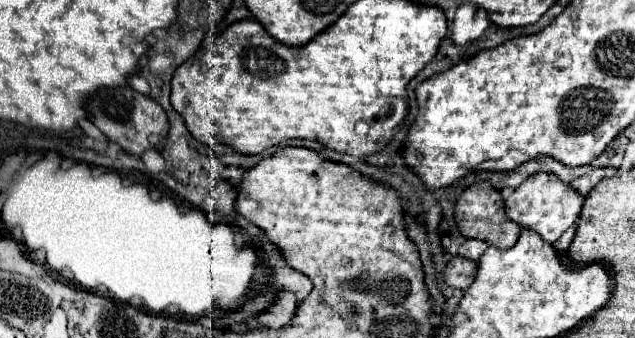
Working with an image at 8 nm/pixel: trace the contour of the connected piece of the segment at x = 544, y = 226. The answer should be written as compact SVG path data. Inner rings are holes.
M538 171L536 175L530 175L520 187L514 189L514 193L506 199L506 213L508 219L516 221L520 227L530 227L548 243L554 243L560 239L560 235L578 221L580 211L584 207L584 197L568 183L562 183L556 175Z

